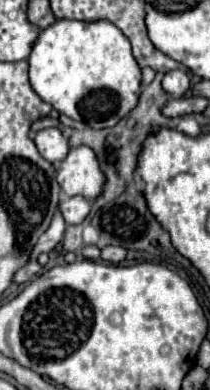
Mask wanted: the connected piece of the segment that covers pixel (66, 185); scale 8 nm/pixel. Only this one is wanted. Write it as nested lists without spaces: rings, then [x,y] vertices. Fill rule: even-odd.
[[[85,145],[73,147],[57,165],[57,183],[67,197],[83,195],[85,199],[95,199],[103,187],[103,173],[93,149]]]

